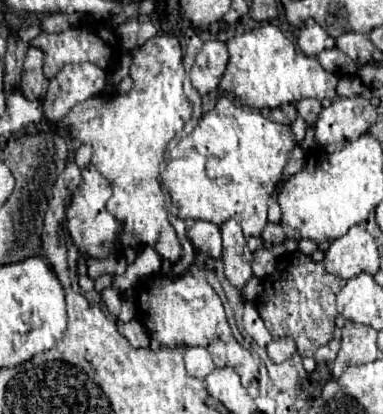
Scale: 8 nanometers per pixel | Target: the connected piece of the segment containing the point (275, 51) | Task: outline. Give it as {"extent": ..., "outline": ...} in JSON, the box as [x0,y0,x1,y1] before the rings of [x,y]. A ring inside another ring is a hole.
{"extent":[219,24,339,110],"outline":[[[265,24],[251,32],[235,36],[233,40],[227,42],[227,48],[231,58],[219,88],[233,94],[243,106],[263,110],[263,108],[277,108],[283,104],[297,104],[303,98],[317,98],[317,100],[337,98],[339,76],[323,70],[317,58],[303,54],[273,24]]]}

